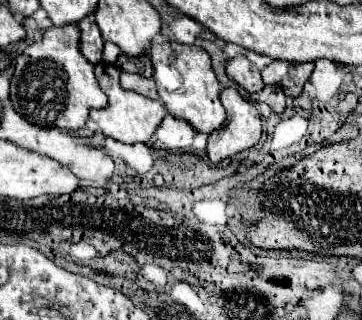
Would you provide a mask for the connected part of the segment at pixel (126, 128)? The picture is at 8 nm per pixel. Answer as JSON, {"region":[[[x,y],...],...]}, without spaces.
{"region":[[[106,62],[96,64],[96,78],[100,82],[102,92],[106,92],[106,96],[108,96],[108,108],[92,110],[90,118],[100,126],[102,134],[108,138],[114,138],[114,140],[124,142],[124,144],[138,144],[138,142],[150,144],[156,128],[160,126],[160,122],[166,116],[166,108],[162,106],[160,100],[150,100],[142,94],[120,88],[118,74],[120,74],[120,70],[112,64],[106,64]]]}

